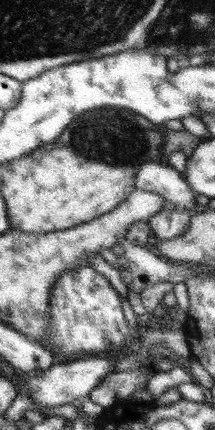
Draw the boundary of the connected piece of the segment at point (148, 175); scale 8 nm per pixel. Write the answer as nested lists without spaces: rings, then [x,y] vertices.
[[[144,162],[134,177],[136,189],[147,190],[161,194],[165,200],[176,204],[176,209],[189,210],[198,204],[197,194],[186,181],[170,165],[159,162]]]

